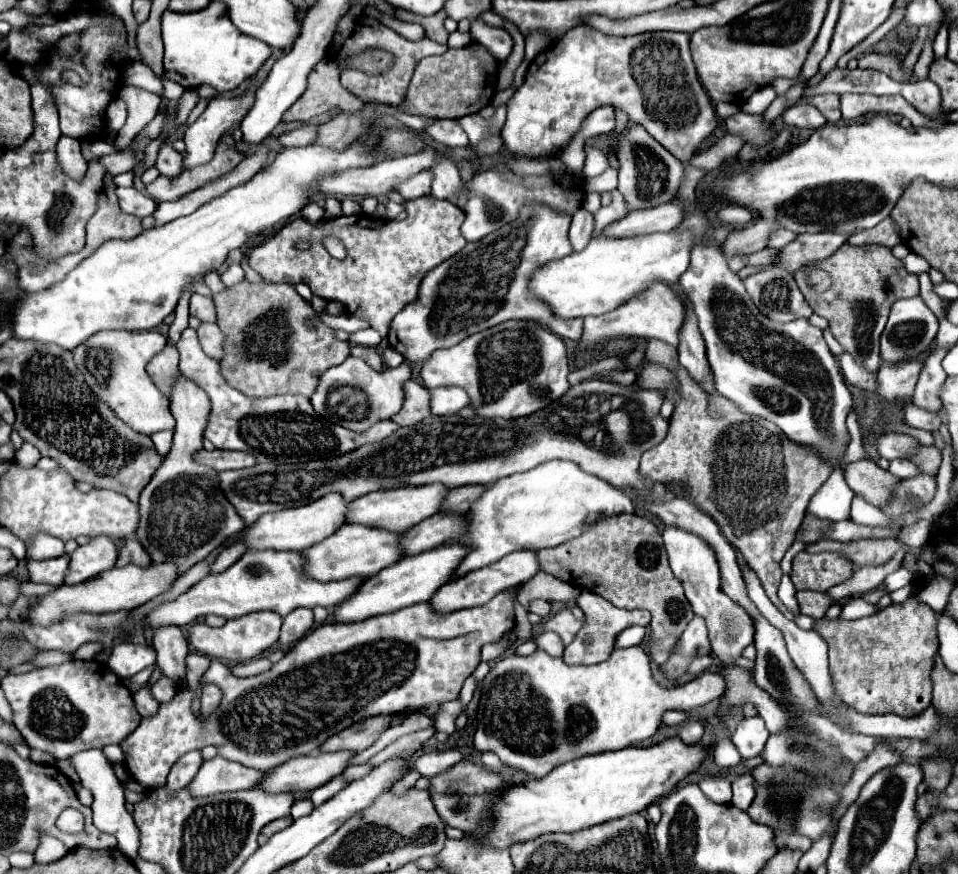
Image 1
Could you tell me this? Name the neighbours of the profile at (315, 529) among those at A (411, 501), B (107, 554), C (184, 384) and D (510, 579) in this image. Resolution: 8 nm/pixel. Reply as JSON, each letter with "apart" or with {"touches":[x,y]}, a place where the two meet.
{"A":{"touches":[344,512]},"B":"apart","C":{"touches":[241,531]},"D":"apart"}

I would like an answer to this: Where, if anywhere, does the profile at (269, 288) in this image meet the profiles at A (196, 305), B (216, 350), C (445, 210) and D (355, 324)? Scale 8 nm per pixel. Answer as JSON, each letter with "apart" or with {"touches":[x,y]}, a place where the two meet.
{"A":{"touches":[214,308]},"B":{"touches":[223,340]},"C":{"touches":[279,282]},"D":{"touches":[326,322]}}

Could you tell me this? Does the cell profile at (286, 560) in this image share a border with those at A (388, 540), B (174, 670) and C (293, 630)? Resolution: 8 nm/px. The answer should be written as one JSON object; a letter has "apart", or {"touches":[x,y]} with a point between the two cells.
{"A":{"touches":[320,580]},"B":{"touches":[168,624]},"C":{"touches":[296,608]}}

